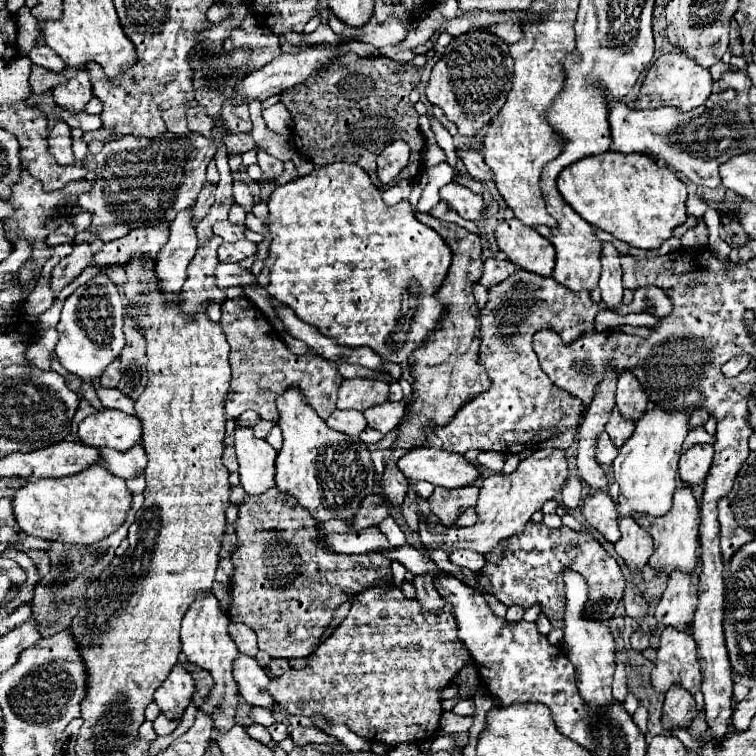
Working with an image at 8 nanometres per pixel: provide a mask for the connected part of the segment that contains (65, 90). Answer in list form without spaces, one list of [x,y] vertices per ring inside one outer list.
[[[86,68],[76,70],[76,76],[70,78],[66,84],[56,86],[52,94],[54,94],[56,106],[60,106],[72,114],[82,112],[86,102],[92,98],[92,84],[88,78],[88,70]]]

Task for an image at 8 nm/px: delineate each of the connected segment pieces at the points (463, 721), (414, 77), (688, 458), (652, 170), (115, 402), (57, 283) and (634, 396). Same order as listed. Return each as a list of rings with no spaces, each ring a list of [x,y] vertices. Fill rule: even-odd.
[[[444,712],[440,718],[440,728],[438,734],[456,734],[456,732],[466,732],[472,726],[470,716],[456,716],[452,712]]]
[[[350,52],[350,54],[344,54],[342,58],[336,58],[336,62],[330,62],[330,66],[326,66],[326,72],[320,72],[316,78],[310,78],[306,84],[286,90],[280,98],[294,120],[296,150],[302,156],[308,156],[316,166],[326,166],[326,164],[332,164],[338,160],[358,164],[368,172],[373,184],[382,190],[392,187],[393,182],[389,185],[381,184],[376,176],[376,158],[384,150],[384,146],[388,146],[390,142],[404,140],[406,144],[412,146],[412,158],[396,179],[413,180],[419,169],[412,162],[420,162],[420,158],[422,158],[420,154],[426,146],[424,136],[418,130],[418,112],[408,98],[410,90],[416,88],[416,84],[420,82],[420,72],[416,68],[410,68],[408,72],[394,74],[392,72],[394,68],[398,68],[398,62],[394,62],[390,58],[384,58],[384,56],[360,58]]]
[[[698,444],[682,454],[680,458],[680,482],[684,486],[704,486],[704,478],[710,470],[712,462],[712,446],[710,444]]]
[[[604,152],[574,162],[558,176],[562,198],[588,224],[610,232],[628,246],[658,250],[676,226],[686,222],[686,184],[666,166],[658,166],[644,154]]]
[[[98,388],[96,392],[98,392],[98,398],[102,400],[102,406],[104,406],[104,408],[118,408],[118,410],[122,410],[122,412],[126,412],[126,414],[136,416],[136,412],[134,412],[134,400],[122,396],[120,390]]]
[[[74,244],[72,254],[68,254],[52,270],[52,290],[54,290],[54,294],[60,294],[60,290],[66,288],[86,268],[86,262],[90,262],[92,256],[94,254],[90,252],[88,244]]]
[[[624,372],[618,378],[618,390],[616,390],[616,406],[622,414],[622,418],[626,420],[640,420],[642,414],[648,408],[648,400],[646,394],[642,394],[642,388],[638,386],[638,380],[630,374]]]

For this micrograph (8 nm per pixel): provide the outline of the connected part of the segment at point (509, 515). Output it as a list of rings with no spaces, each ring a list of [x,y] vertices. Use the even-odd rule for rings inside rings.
[[[540,448],[540,450],[532,452],[528,458],[524,458],[516,472],[492,474],[482,480],[480,498],[474,506],[474,510],[478,514],[478,520],[474,526],[446,528],[442,524],[438,524],[438,526],[430,526],[428,522],[420,524],[422,548],[440,548],[440,550],[446,550],[448,554],[458,548],[466,548],[466,550],[474,550],[484,556],[484,554],[492,552],[502,540],[522,534],[530,516],[536,510],[540,510],[546,500],[552,500],[562,490],[562,486],[566,484],[566,478],[568,478],[568,468],[566,468],[564,452],[554,450],[554,454],[550,454],[550,448]]]

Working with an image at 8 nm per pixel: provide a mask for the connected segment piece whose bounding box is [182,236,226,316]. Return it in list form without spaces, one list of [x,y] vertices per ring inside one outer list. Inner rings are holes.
[[[212,238],[208,246],[200,248],[194,260],[188,266],[188,278],[182,288],[182,312],[198,314],[204,304],[218,302],[222,304],[226,300],[224,290],[218,290],[214,284],[214,272],[220,264],[216,258],[216,250],[222,244],[222,238]]]

